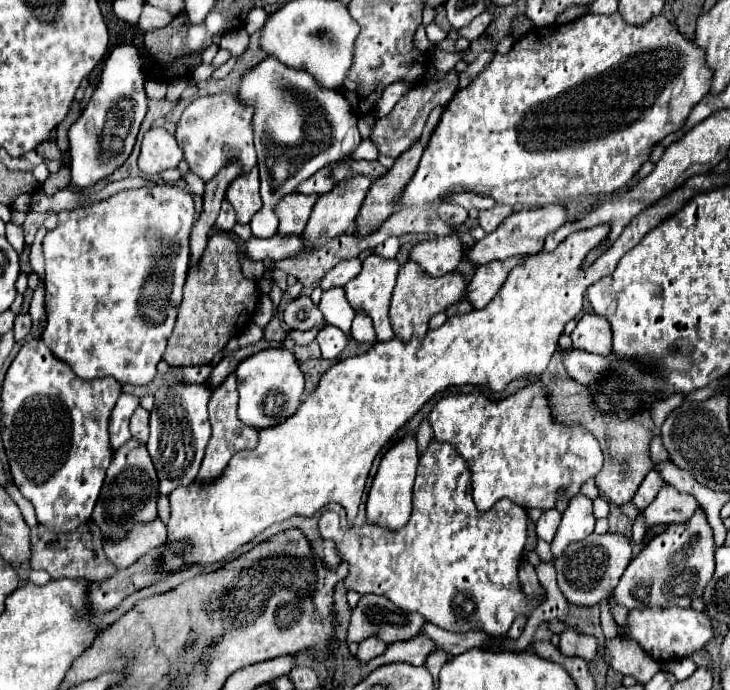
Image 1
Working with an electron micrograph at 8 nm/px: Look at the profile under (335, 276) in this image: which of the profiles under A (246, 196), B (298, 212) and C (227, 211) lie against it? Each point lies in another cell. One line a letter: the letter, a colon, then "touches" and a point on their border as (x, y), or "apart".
A: apart
B: apart
C: apart

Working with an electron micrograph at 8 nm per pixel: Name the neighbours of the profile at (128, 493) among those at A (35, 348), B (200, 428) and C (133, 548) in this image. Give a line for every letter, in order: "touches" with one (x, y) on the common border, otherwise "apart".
A: touches (102, 485)
B: touches (155, 470)
C: touches (131, 529)

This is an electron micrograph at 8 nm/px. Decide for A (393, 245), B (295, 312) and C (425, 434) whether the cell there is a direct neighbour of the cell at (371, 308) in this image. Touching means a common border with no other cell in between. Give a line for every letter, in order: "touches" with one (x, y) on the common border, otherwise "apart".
A: touches (384, 256)
B: apart
C: apart

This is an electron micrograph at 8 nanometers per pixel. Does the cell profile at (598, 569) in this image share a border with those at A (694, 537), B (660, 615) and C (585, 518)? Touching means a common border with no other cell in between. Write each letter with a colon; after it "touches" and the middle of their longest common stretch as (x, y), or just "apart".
A: touches (620, 578)
B: apart
C: touches (572, 543)

